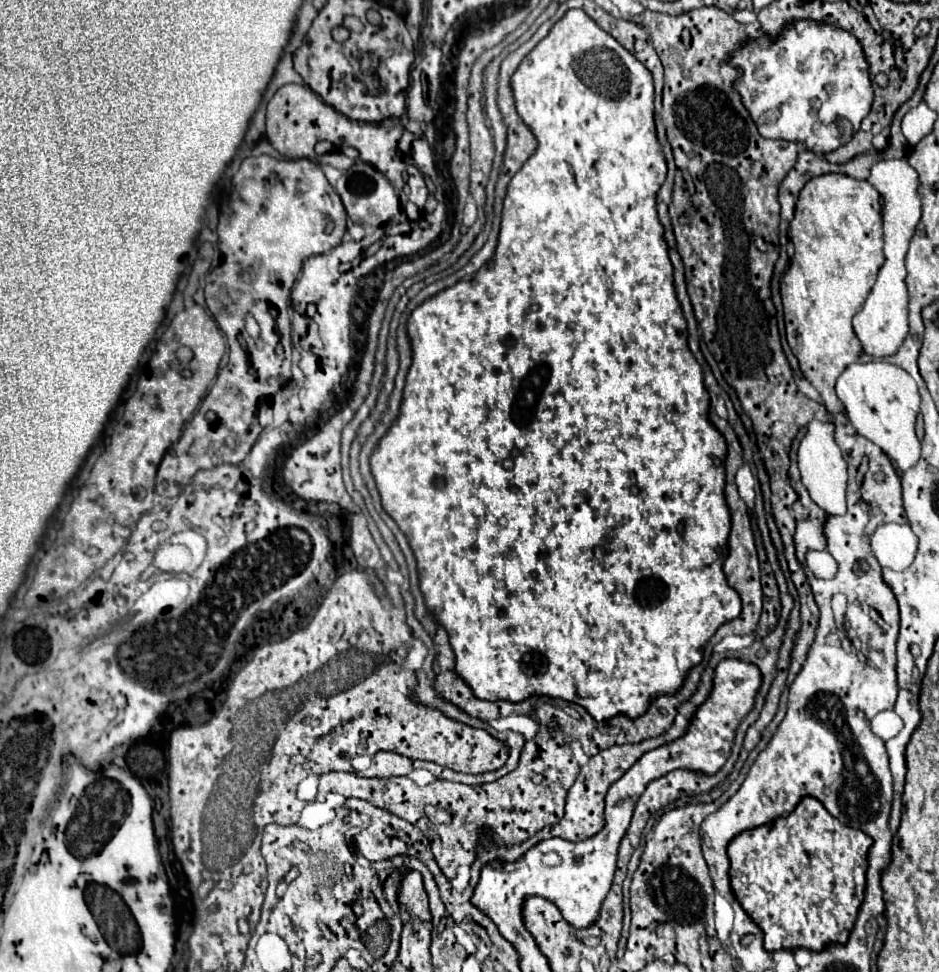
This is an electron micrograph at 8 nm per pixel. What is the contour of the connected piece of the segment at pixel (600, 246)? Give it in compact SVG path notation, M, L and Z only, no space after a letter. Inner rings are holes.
M569 10L549 32L547 38L543 38L531 54L525 56L525 60L519 64L517 72L511 78L513 96L517 104L517 112L523 118L523 122L533 130L539 146L537 152L523 164L523 168L511 178L505 204L503 204L503 220L501 220L501 232L499 232L499 244L495 250L495 256L481 268L473 280L469 282L457 282L451 288L445 288L437 296L425 300L419 308L413 310L407 332L411 336L413 346L413 364L407 374L407 384L403 390L403 412L399 412L399 420L395 422L395 428L389 428L389 432L379 442L379 448L371 456L371 472L377 482L381 502L385 512L397 522L397 526L405 532L407 540L411 542L413 554L417 558L419 568L419 580L421 580L421 592L427 600L427 608L431 608L433 616L447 628L455 660L457 660L457 674L469 684L469 688L475 692L481 700L511 700L521 702L529 696L549 696L549 698L561 698L575 704L581 704L595 720L609 720L617 714L623 714L631 720L643 716L649 708L649 704L663 694L675 694L685 678L687 672L701 664L703 660L703 648L711 640L711 636L717 632L717 628L741 614L741 600L739 594L727 584L723 574L723 563L728 556L727 540L731 529L731 513L725 502L725 456L727 456L727 442L721 436L721 432L711 424L709 420L709 394L703 384L703 370L693 358L689 346L687 346L687 322L681 312L681 304L675 298L675 286L673 286L673 264L669 260L667 242L663 238L663 226L657 218L657 190L665 182L667 176L667 164L661 152L661 146L655 136L655 122L653 122L653 78L651 72L631 54L627 52L613 36L609 36L605 30L601 30L583 10Z

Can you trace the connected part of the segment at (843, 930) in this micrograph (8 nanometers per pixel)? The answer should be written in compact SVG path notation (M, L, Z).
M811 796L803 798L787 818L777 818L771 824L733 838L729 844L731 886L745 912L763 930L765 950L807 948L821 952L831 944L845 944L865 898L867 852L871 844L871 836L841 824L817 798Z

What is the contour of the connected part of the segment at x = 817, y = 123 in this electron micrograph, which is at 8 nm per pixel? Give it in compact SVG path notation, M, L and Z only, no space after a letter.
M799 20L791 24L791 28L781 32L777 42L773 42L769 36L761 36L745 44L743 48L739 48L739 52L735 52L731 64L735 64L735 68L739 70L735 90L741 94L743 104L755 120L757 130L763 138L803 142L813 154L823 156L847 144L859 130L861 120L871 112L873 88L861 44L849 32L843 32L833 24Z

